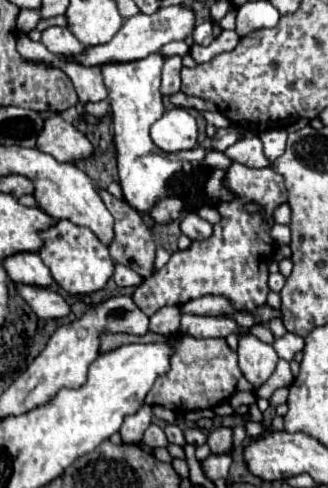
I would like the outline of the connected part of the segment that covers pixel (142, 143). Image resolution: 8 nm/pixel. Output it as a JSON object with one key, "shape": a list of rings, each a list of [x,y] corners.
{"shape":[[[151,54],[141,62],[127,62],[125,66],[101,66],[113,112],[113,144],[117,150],[119,184],[125,202],[145,220],[151,220],[149,212],[163,196],[167,196],[167,180],[183,166],[179,154],[167,154],[159,150],[149,138],[149,128],[165,112],[159,92],[163,62],[165,60],[159,54]]]}

